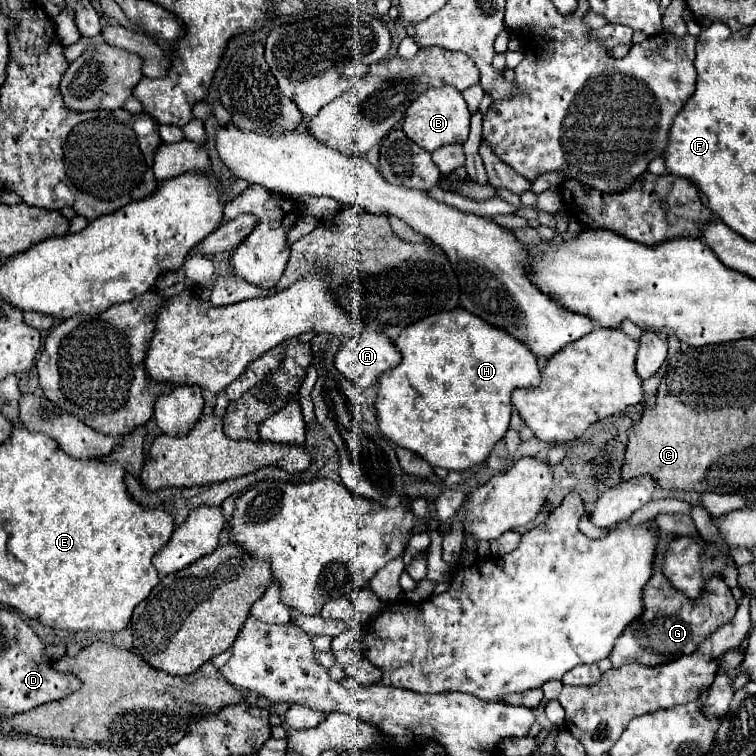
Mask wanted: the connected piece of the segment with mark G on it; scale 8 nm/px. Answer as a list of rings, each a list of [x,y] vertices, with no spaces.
[[[659,514],[655,518],[655,524],[661,532],[657,550],[655,550],[655,564],[653,564],[653,576],[651,582],[645,584],[643,588],[643,602],[645,602],[645,612],[639,618],[639,622],[631,624],[631,628],[627,628],[627,632],[623,632],[623,636],[615,642],[615,648],[611,652],[611,662],[613,668],[621,668],[623,664],[641,664],[641,666],[661,666],[667,664],[679,656],[685,654],[693,654],[695,648],[699,648],[699,644],[703,644],[703,640],[707,636],[711,636],[717,628],[721,628],[723,624],[731,622],[737,610],[737,602],[729,590],[729,586],[725,584],[725,580],[717,574],[711,576],[701,592],[699,598],[687,598],[683,592],[679,592],[677,588],[673,588],[673,584],[667,580],[667,576],[663,574],[663,560],[665,560],[665,548],[669,546],[669,542],[673,540],[673,536],[687,536],[687,538],[695,538],[699,536],[691,516],[685,514]]]

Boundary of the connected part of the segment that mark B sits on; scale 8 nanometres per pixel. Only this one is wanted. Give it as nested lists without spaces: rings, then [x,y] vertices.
[[[451,86],[431,88],[431,90],[423,92],[407,108],[403,130],[421,148],[425,148],[427,152],[435,152],[437,148],[445,146],[445,144],[463,144],[469,136],[469,118],[471,118],[471,112],[459,90],[455,90]]]

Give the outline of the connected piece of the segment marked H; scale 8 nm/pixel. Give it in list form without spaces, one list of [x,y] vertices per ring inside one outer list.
[[[465,308],[431,314],[407,326],[395,340],[403,360],[379,378],[377,420],[381,432],[397,446],[403,446],[433,466],[447,470],[467,470],[485,462],[493,446],[505,436],[511,420],[511,394],[515,388],[539,386],[541,372],[529,348],[509,332],[483,322]]]

